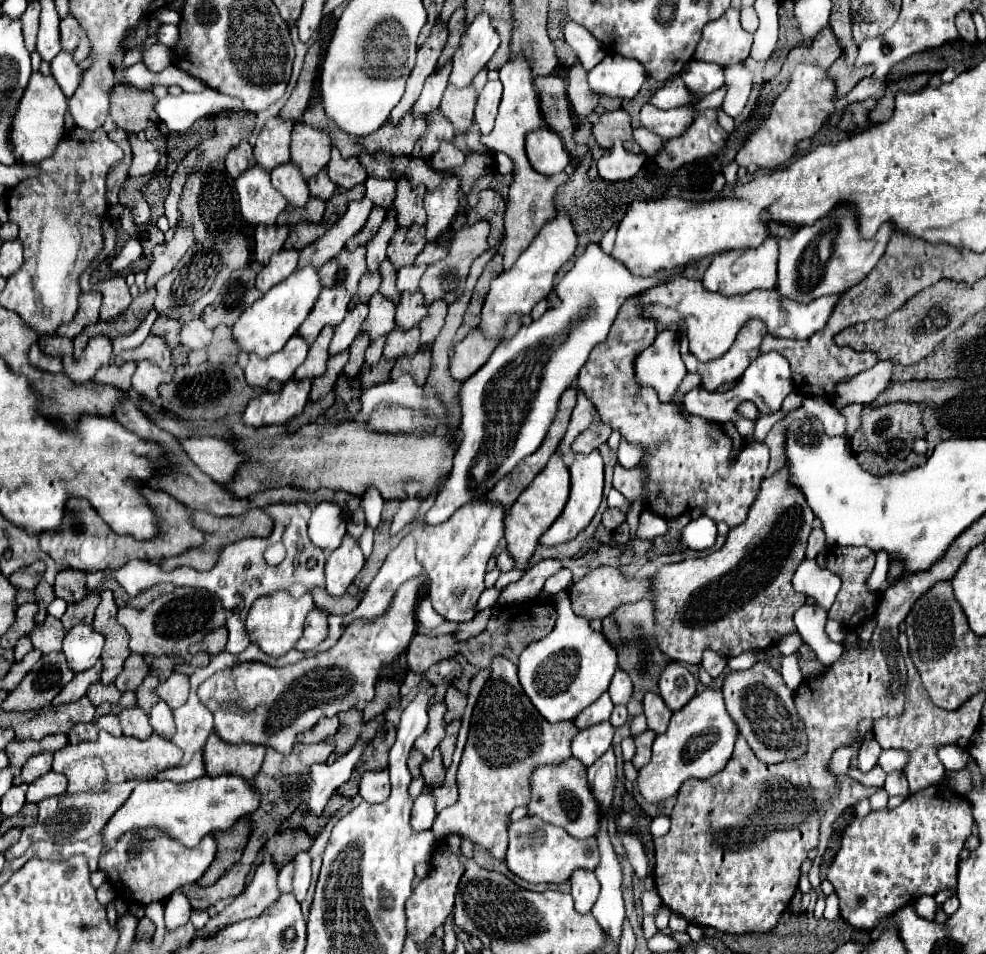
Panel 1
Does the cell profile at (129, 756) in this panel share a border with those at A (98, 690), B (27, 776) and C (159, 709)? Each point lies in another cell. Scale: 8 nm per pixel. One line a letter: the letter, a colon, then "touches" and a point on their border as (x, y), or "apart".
A: apart
B: touches (52, 761)
C: touches (161, 736)

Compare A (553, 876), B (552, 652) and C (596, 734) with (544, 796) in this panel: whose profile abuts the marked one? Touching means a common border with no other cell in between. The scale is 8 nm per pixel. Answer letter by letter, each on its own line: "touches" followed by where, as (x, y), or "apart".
A: touches (561, 827)
B: apart
C: touches (579, 761)

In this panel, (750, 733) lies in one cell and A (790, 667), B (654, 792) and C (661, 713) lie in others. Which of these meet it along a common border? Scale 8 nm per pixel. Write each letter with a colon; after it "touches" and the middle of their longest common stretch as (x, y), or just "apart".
A: touches (785, 682)
B: touches (728, 711)
C: apart

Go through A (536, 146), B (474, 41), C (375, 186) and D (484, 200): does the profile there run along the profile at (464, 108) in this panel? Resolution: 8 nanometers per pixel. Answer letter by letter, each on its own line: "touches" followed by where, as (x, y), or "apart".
A: apart
B: touches (460, 87)
C: apart
D: apart

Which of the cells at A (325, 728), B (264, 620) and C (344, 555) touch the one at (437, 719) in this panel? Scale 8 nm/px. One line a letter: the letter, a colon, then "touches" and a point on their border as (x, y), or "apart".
A: apart
B: apart
C: apart

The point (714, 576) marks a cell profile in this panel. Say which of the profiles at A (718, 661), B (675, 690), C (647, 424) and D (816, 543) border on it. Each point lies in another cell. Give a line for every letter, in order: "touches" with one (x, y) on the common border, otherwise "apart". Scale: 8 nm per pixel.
A: touches (714, 652)
B: touches (678, 661)
C: touches (750, 505)
D: touches (806, 543)

